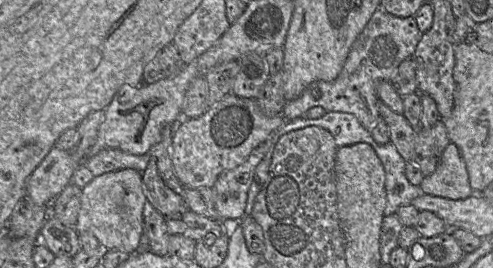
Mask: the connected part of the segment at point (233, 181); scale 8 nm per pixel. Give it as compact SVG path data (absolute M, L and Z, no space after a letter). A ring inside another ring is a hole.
M271 137L256 147L245 161L231 170L223 171L212 187L216 210L222 220L240 220L245 215L248 190L254 181L254 172L271 146Z

